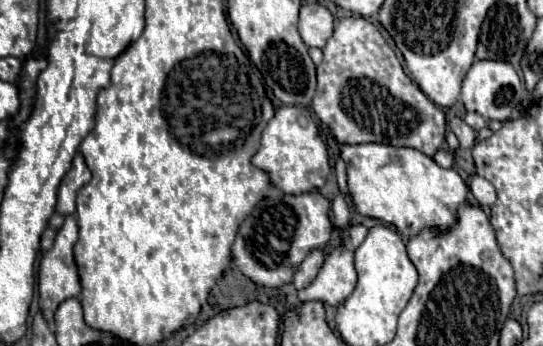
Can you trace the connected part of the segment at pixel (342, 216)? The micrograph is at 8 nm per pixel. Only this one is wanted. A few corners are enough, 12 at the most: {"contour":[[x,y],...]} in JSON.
{"contour":[[337,194],[331,210],[335,226],[345,228],[349,206],[343,194]]}

